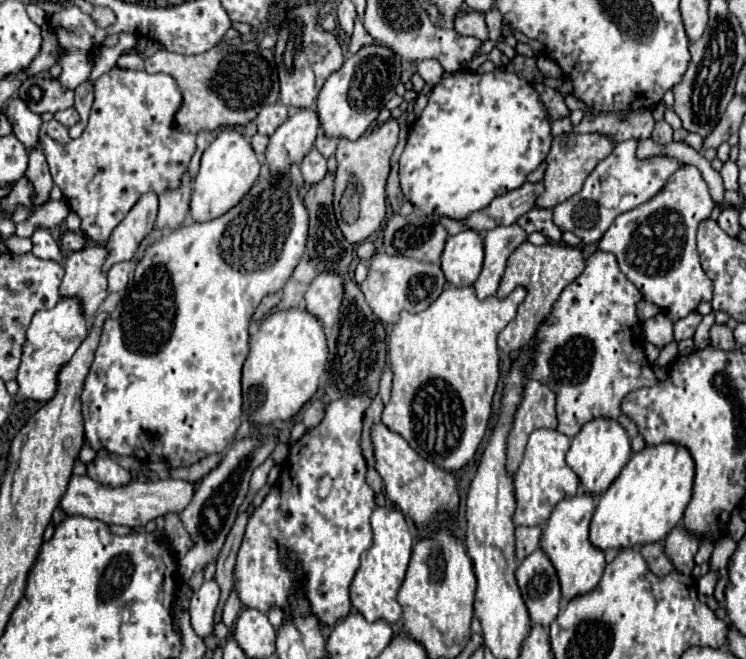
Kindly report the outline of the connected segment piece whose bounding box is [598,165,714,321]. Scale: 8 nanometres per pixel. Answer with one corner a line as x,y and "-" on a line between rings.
684,165
656,197
622,213
604,233
598,247
618,257
622,273
642,291
646,301
656,303
670,321
678,321
694,311
700,301
712,299
712,281
704,273
696,251
696,229
700,221
710,217
712,209
714,201
700,171

